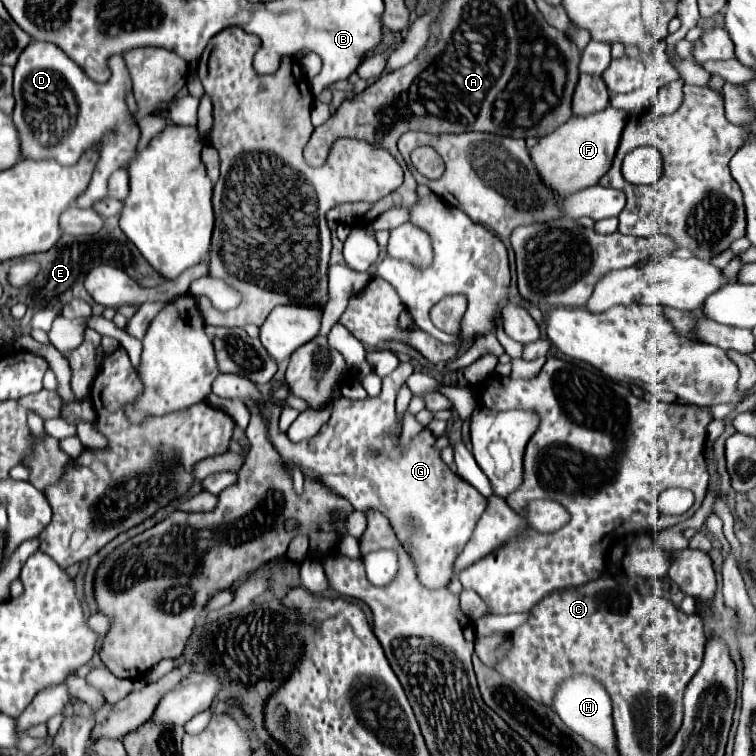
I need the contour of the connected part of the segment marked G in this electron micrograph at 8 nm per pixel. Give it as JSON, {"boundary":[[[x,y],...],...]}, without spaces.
{"boundary":[[[400,362],[394,372],[383,378],[382,394],[366,400],[334,400],[328,424],[324,424],[310,442],[298,444],[290,442],[276,426],[282,408],[268,402],[268,398],[250,380],[244,380],[244,376],[218,374],[212,392],[220,398],[244,398],[246,402],[254,400],[266,404],[266,416],[270,420],[268,438],[288,468],[298,462],[304,476],[322,480],[332,492],[344,496],[354,510],[380,510],[392,524],[392,530],[410,560],[416,564],[418,580],[426,588],[436,590],[446,588],[454,578],[454,560],[470,540],[488,500],[444,464],[440,450],[434,448],[436,436],[428,428],[418,432],[408,446],[400,444],[398,428],[402,428],[402,420],[396,414],[395,401],[412,372],[414,366],[410,362]]]}

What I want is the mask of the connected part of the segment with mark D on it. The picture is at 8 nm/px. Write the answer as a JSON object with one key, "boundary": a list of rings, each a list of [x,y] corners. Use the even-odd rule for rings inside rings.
{"boundary":[[[32,40],[14,66],[16,108],[12,112],[12,120],[20,136],[22,158],[50,158],[58,164],[72,166],[88,148],[100,146],[102,158],[96,162],[88,188],[76,198],[78,208],[90,208],[94,202],[106,198],[110,174],[134,158],[140,140],[140,128],[138,124],[132,124],[132,114],[126,106],[126,94],[132,90],[132,82],[124,58],[112,56],[108,63],[112,76],[108,82],[98,84],[90,80],[84,70],[72,62],[58,46]],[[68,110],[78,110],[78,122],[68,120]]]}

